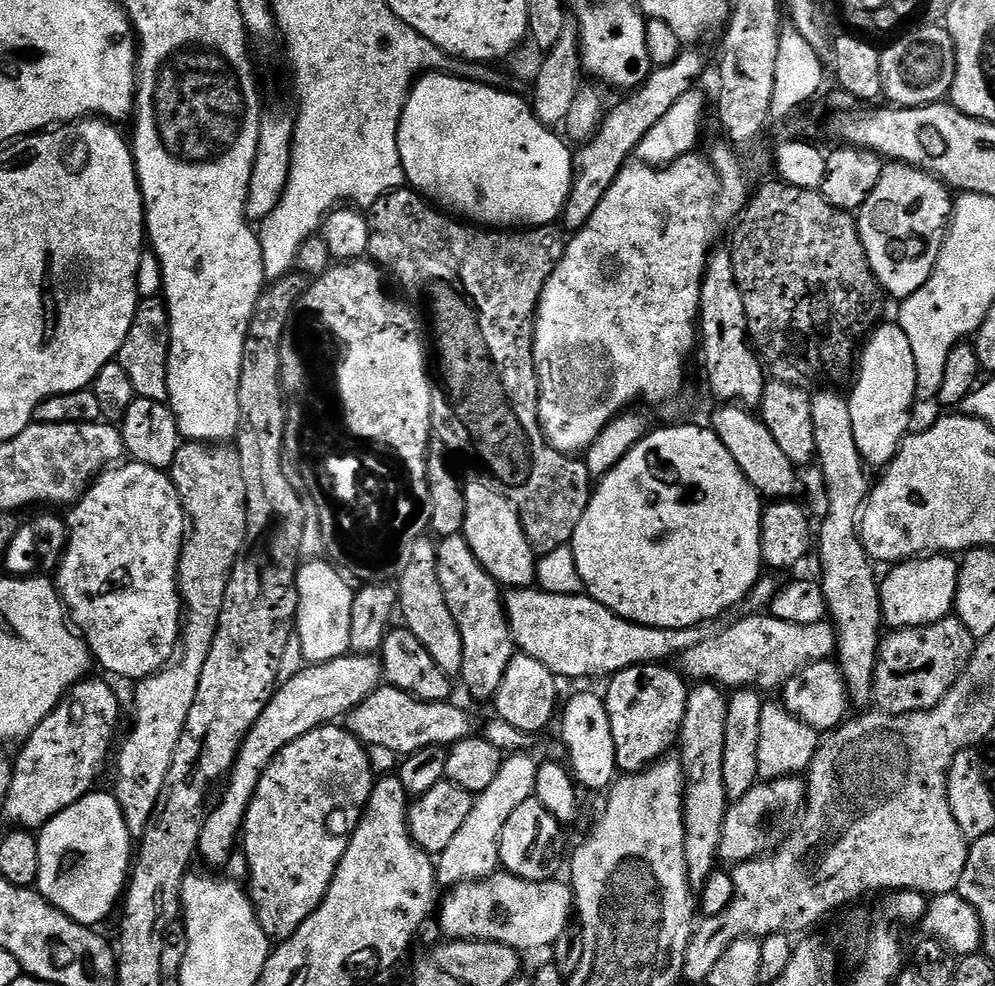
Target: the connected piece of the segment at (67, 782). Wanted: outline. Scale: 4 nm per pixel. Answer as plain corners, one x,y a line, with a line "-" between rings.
85,678
74,685
67,694
58,702
58,706
48,717
43,720
37,728
31,732
27,740
23,741
21,750
17,756
14,756
12,765
12,785
10,786
10,794
6,794
6,802
2,806
4,816
9,820
9,825
19,826
25,830
39,830
44,827
46,822
50,822
62,810
66,810
70,806
74,806
74,802
81,800
83,796
87,796
89,792
97,787
96,775
104,768
104,763
109,763
110,752
108,756
108,743
112,740
112,735
116,732
116,723
120,720
120,700
116,697
116,692
104,680
92,680
93,678

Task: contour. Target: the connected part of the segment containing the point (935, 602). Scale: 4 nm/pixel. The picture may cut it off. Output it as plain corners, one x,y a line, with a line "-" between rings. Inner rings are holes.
928,554
923,558
913,558
887,569
888,577
880,580
880,609
884,624
889,629
921,628
953,615
956,606
956,587
960,573
957,561
948,554

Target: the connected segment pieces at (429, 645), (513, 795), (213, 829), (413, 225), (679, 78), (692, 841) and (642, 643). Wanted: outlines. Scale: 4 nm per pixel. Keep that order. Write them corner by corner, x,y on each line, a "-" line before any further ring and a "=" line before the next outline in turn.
421,538
414,542
410,550
410,562
398,579
398,612
404,615
403,627
418,634
418,642
426,646
426,651
440,669
449,674
458,674
462,670
462,634
458,634
458,622
446,606
446,594
442,582
438,582
438,562
436,561
437,541
=
527,751
509,755
498,770
494,782
486,786
472,801
472,809
466,817
466,823
454,834
454,839
447,844
446,850
438,853
436,878
441,885
455,886
465,884
467,880
484,880
501,867
500,839
502,826
510,819
510,814
522,806
522,802
533,799
536,795
536,769
538,760
=
349,654
334,658
334,662
308,664
289,681
281,683
266,709
259,715
258,721
247,732
230,773
232,789
220,806
205,817
197,848
199,857
203,857
205,862
212,866
228,863
235,844
237,847
249,802
252,801
258,782
269,768
270,762
285,746
302,734
320,727
321,724
330,724
347,717
366,697
374,694
376,688
381,687
383,680
384,668
380,665
379,655
=
411,187
397,188
394,192
387,192
378,202
374,202
367,213
370,226
370,242
368,256
381,266
389,264
392,272
408,288
428,288
428,312
432,315
432,336
436,339
436,368
434,364
434,383
432,386
432,431
435,439
444,443
449,453
461,452
472,459
472,464
502,495
516,507
520,521
524,527
526,538
532,543
532,551
537,557
550,554
550,550
571,545
572,535
582,522
582,514
586,514
588,500
592,496
594,487
593,477
588,475
588,465
583,459
573,458
569,453
559,452
544,439
544,431
540,428
540,387
538,374
534,362
534,330
536,329
536,307
540,301
542,290
556,268
556,263
562,258
566,236
559,227
533,228
531,230
489,230
484,226
473,226
468,222
461,222
451,215
445,214
439,207
433,206
419,192
=
696,46
685,47
678,54
678,58
670,62
670,66
653,67
644,83
638,88
631,89
625,95
628,96
625,100
618,101
616,109
612,113
609,111
601,119
595,134
583,146
575,149
572,189
562,217
563,227
569,233
576,232
582,226
586,226
586,222
590,222
590,214
598,210
598,202
606,198
606,190
614,186
614,178
618,178
625,164
636,156
639,143
669,113
674,102
678,101
682,94
695,89
700,84
700,75
703,72
703,54
696,49
=
700,682
689,689
686,714
683,716
683,726
680,728
680,761
684,770
686,785
684,789
684,849
686,850
686,866
688,883
693,889
699,890
706,882
710,873
716,870
722,840
722,826
725,824
725,814
728,813
729,799
726,794
722,777
723,751
725,749
726,719
729,713
729,697
727,693
711,682
=
536,586
513,588
507,593
508,625
512,628
512,637
517,649
530,658
538,658
557,678
564,676
568,680
584,680
587,676
611,678
624,668
635,664
655,664
668,662
702,642
706,632
703,627
694,628
648,628
645,624
633,624
606,606
598,603
593,596
577,594
554,594

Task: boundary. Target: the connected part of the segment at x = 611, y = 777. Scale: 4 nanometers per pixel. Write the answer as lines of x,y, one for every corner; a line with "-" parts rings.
580,692
577,696
572,696
568,700
568,705
563,705
562,720
564,716
564,733
562,739
568,747
568,757
570,761
570,771
579,787
584,788
604,788
617,779
618,769
616,767
616,755
614,754
614,734
610,734
610,718
604,705
603,699
592,692

